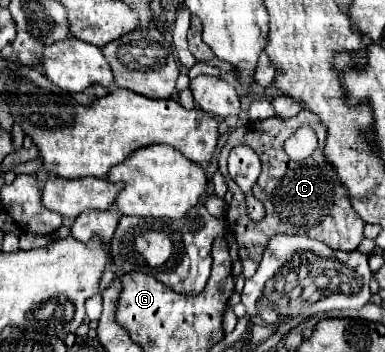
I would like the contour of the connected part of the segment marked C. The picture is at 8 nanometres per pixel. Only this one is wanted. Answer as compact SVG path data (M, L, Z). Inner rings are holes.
M302 111L288 121L280 121L278 117L270 117L270 119L264 119L264 121L246 123L242 127L232 129L228 133L228 141L222 147L222 153L218 157L220 173L224 175L224 179L228 183L228 189L234 191L234 199L228 205L228 211L226 211L226 221L228 221L228 229L236 237L238 257L240 257L240 263L242 263L242 277L246 277L246 279L250 279L254 275L256 269L250 269L250 265L256 265L260 261L260 255L264 251L264 243L276 233L308 235L312 239L318 239L318 241L330 245L332 249L344 249L344 251L354 251L360 245L360 241L364 239L364 233L362 233L364 221L350 207L350 203L346 199L346 189L338 181L334 169L330 169L330 165L324 163L324 147L320 145L320 149L316 149L304 161L292 161L284 153L284 149L282 149L284 141L288 137L292 137L294 131L300 129L302 125L318 129L318 143L324 145L326 129L322 127L322 123L318 121L318 117L314 113ZM238 145L246 145L246 147L254 149L256 155L262 161L262 173L252 187L254 195L260 201L264 201L264 205L266 205L266 217L260 223L250 223L250 219L246 217L244 193L236 187L236 183L230 179L228 169L226 169L228 153Z

